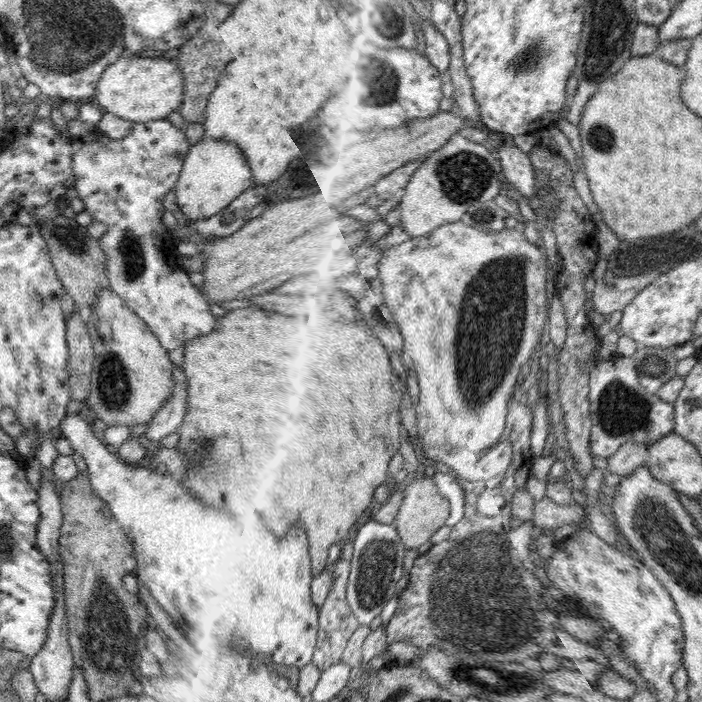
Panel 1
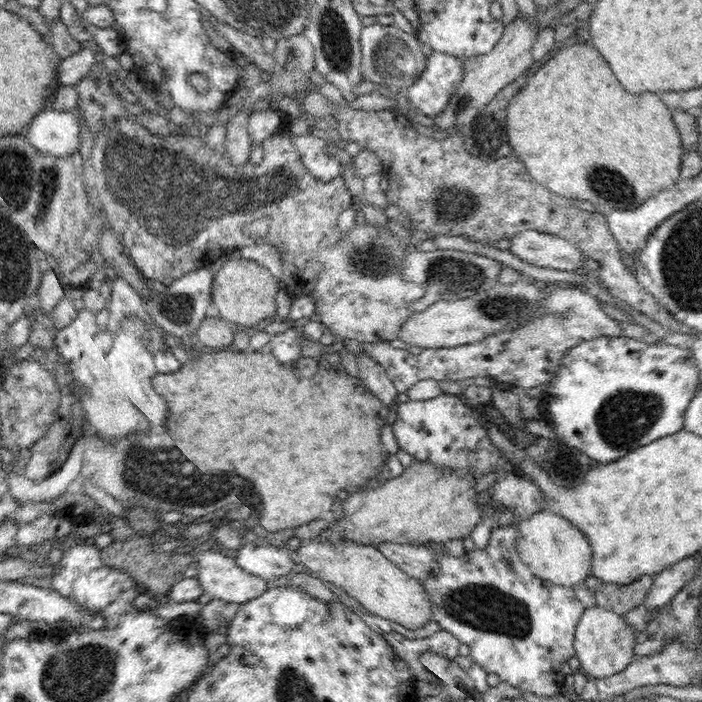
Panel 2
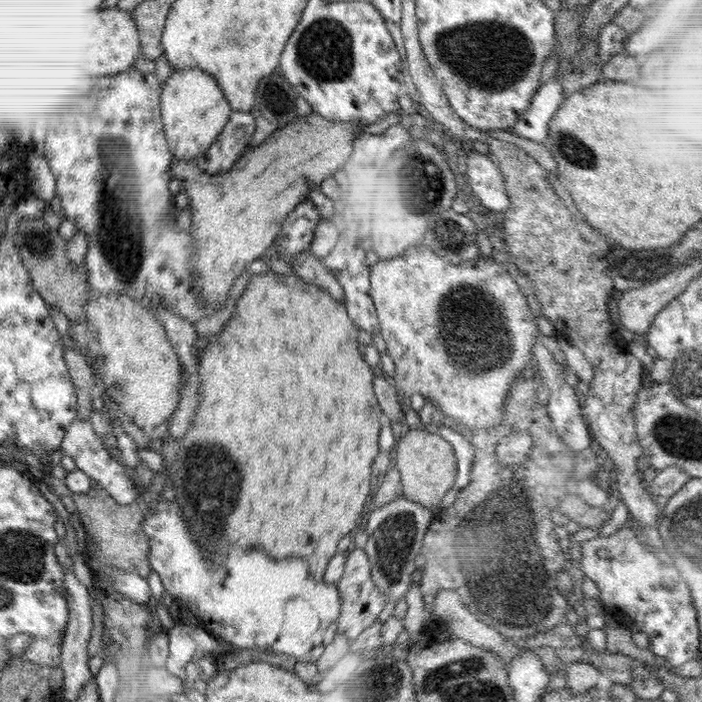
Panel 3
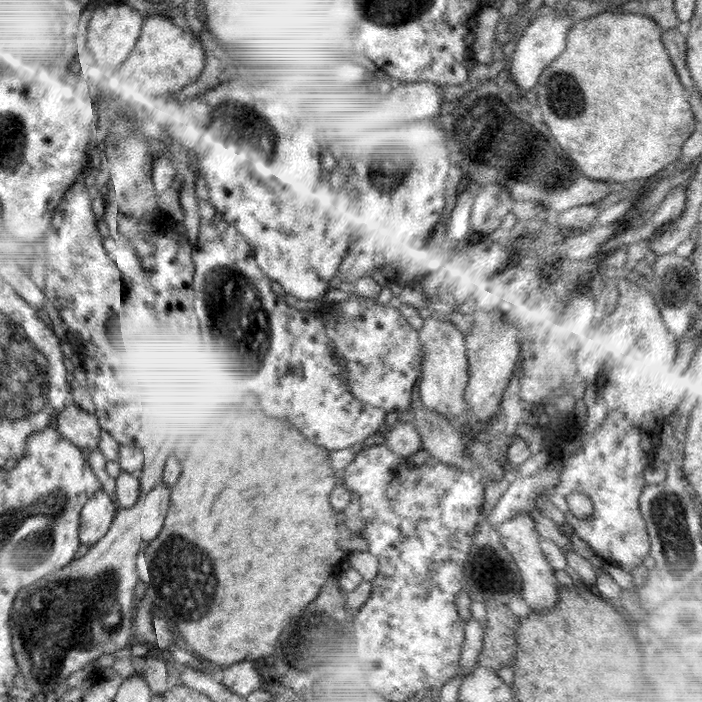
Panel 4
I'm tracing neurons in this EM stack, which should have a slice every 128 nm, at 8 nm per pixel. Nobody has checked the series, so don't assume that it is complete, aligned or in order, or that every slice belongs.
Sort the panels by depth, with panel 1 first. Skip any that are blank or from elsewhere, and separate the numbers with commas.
1, 3, 2, 4

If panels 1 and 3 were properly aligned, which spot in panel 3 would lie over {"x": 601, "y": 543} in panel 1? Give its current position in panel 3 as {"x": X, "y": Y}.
{"x": 639, "y": 554}

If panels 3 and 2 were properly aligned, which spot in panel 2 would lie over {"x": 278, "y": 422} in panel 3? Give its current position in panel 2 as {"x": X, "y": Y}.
{"x": 280, "y": 450}

